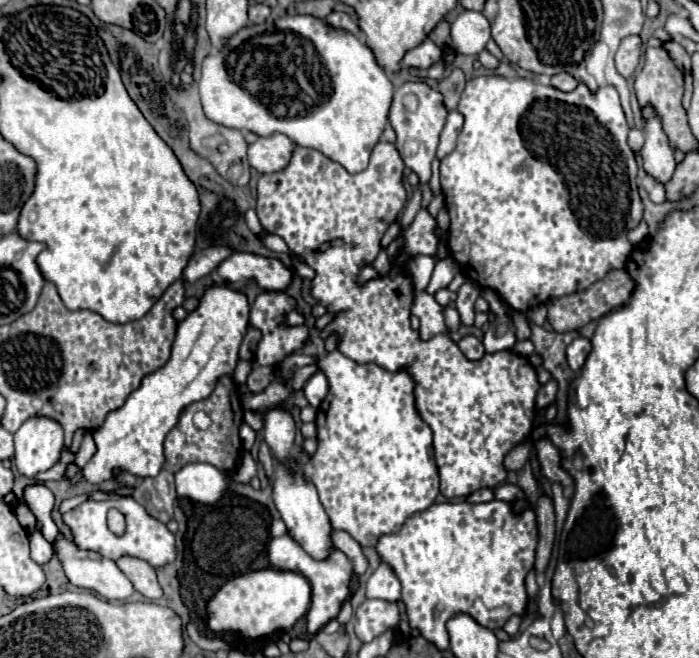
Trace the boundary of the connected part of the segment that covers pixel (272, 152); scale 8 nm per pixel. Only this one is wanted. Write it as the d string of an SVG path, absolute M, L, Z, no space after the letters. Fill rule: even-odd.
M272 134L268 138L258 138L248 146L248 162L262 174L280 172L290 164L296 144L284 134Z

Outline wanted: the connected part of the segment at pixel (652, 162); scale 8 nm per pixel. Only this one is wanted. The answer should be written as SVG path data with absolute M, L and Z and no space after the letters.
M648 106L644 112L646 124L644 124L644 136L646 136L646 144L642 148L642 160L644 160L644 170L656 178L660 184L666 184L668 180L672 180L672 174L676 170L676 162L674 162L674 152L668 144L666 134L662 132L662 124L660 120L654 116L652 108Z

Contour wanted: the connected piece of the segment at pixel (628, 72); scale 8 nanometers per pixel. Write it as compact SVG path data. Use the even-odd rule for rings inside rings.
M628 36L622 40L618 52L616 52L616 70L624 76L630 78L640 62L640 38L638 36Z

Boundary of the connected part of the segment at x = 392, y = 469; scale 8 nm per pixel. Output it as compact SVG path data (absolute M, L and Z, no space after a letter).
M334 350L320 360L320 370L328 376L330 392L318 408L318 450L304 464L302 474L316 486L332 528L348 532L360 546L374 548L382 536L398 534L408 516L432 506L440 492L432 430L416 410L416 380L406 368L390 372L378 364L358 364Z

